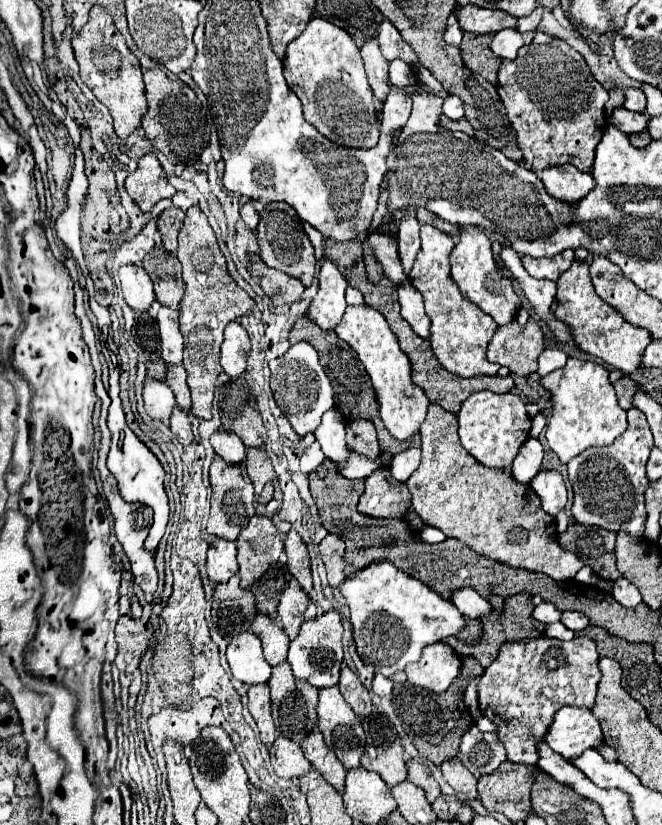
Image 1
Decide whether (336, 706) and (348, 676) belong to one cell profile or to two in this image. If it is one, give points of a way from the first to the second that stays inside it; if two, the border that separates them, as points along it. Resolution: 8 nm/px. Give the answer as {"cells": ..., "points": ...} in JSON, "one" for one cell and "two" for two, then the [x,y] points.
{"cells":"two","points":[[337,685],[343,698],[345,698],[345,702],[362,719]]}

